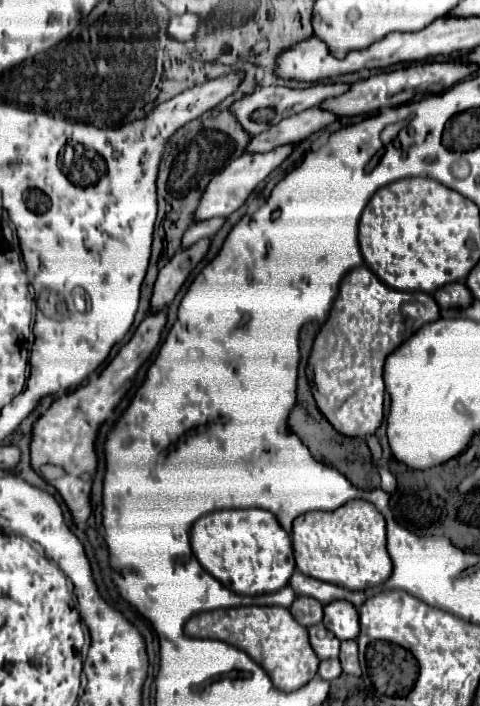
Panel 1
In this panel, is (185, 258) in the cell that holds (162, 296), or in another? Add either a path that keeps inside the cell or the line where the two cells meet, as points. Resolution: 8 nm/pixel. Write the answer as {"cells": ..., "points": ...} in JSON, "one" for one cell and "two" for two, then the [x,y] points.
{"cells":"one","points":[[168,275]]}

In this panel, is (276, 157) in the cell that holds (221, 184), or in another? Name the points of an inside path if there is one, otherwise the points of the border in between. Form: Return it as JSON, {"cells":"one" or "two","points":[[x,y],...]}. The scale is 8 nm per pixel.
{"cells":"one","points":[[249,171]]}

